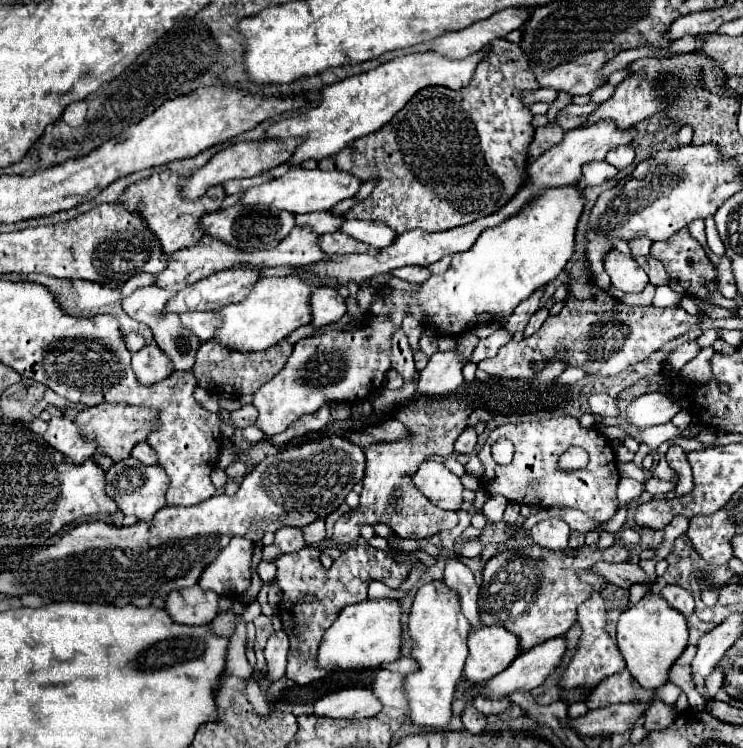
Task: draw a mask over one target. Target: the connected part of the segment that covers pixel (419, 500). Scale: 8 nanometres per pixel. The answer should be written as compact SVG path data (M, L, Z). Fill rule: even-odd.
M450 395L444 399L432 397L418 397L408 403L402 403L394 409L394 417L402 421L414 435L402 439L400 443L376 443L366 447L366 473L362 479L363 489L360 493L360 507L350 509L348 513L340 515L334 523L332 543L336 547L350 545L360 539L360 529L368 525L384 523L388 525L394 535L402 539L426 539L442 531L452 529L458 523L456 511L444 511L432 505L420 491L412 487L412 471L432 455L450 455L454 451L454 439L466 429L466 419L472 413L470 399L462 399L458 395Z

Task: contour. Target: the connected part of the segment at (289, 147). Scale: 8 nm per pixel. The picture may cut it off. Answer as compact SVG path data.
M260 139L260 141L248 141L248 143L230 145L230 147L222 149L222 151L218 151L204 167L200 167L190 179L184 181L184 185L180 187L180 197L196 201L206 193L206 189L210 185L220 185L220 183L226 183L230 179L242 179L242 177L260 175L260 173L264 173L264 171L268 171L272 167L278 167L278 165L286 163L290 159L294 147L296 147L296 139L286 139L286 141Z

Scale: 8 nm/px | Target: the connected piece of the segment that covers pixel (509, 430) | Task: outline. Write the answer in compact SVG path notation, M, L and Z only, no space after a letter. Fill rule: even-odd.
M564 415L564 417L550 417L550 419L540 419L540 421L500 425L490 433L488 441L478 451L478 457L486 469L484 475L480 477L480 483L488 495L502 495L508 501L514 501L518 505L538 505L542 509L548 509L548 507L578 509L598 523L608 521L618 511L616 485L620 481L620 475L614 463L612 447L596 429L582 429L576 417ZM500 437L510 439L516 447L514 459L506 467L498 465L490 453L492 445ZM572 445L582 447L590 455L588 469L566 473L556 467L558 457ZM528 479L538 479L536 491L526 485Z

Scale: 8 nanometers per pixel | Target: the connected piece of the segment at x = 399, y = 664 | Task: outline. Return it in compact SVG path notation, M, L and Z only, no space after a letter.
M400 657L400 659L392 661L392 663L384 663L382 667L384 667L384 669L390 669L390 671L398 671L398 673L402 673L402 675L416 671L416 665L414 665L408 657Z

